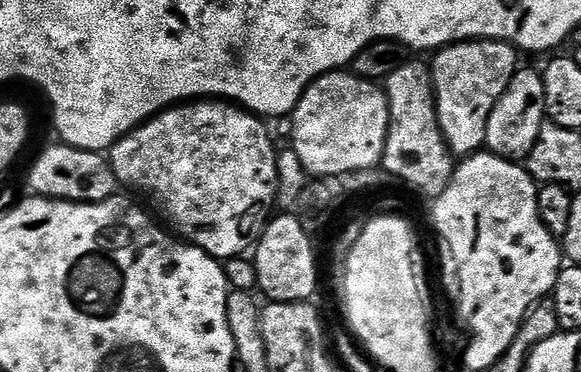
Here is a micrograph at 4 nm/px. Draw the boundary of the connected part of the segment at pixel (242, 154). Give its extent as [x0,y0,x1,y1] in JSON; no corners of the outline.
[110,98,278,262]

